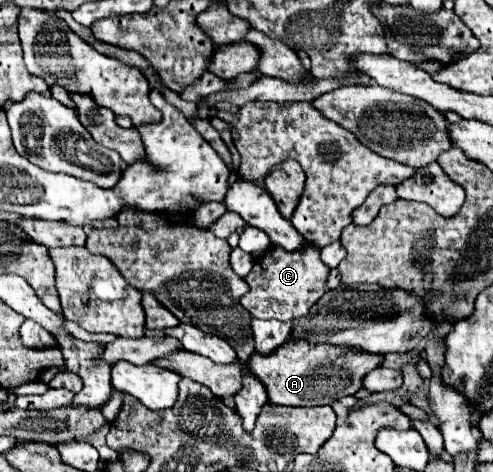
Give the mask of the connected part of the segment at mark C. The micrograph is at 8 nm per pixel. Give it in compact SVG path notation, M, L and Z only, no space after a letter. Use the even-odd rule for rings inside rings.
M308 241L302 251L282 251L282 247L270 247L268 253L254 261L252 271L246 275L250 291L242 297L242 307L246 307L258 319L292 321L304 317L326 293L328 273L330 269L320 261L320 247Z

